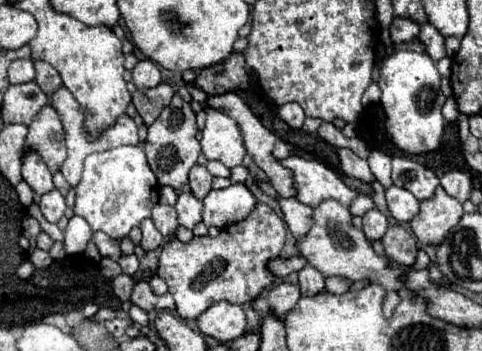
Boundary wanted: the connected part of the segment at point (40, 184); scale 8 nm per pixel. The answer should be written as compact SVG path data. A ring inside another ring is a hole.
M29 152L25 158L23 158L23 180L31 186L31 190L39 196L47 194L53 190L53 176L49 172L49 168L45 166L45 162L41 160L39 154L35 152Z

